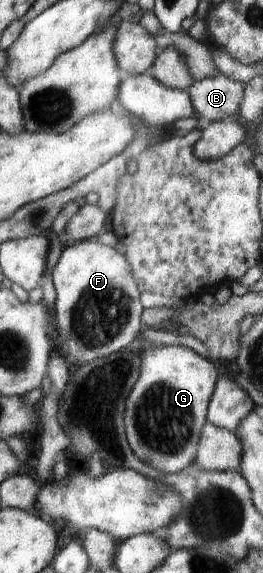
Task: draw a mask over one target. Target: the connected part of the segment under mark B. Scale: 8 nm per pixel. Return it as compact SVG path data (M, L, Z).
M221 73L194 81L187 91L195 111L194 117L203 125L227 118L234 119L239 113L245 86Z

